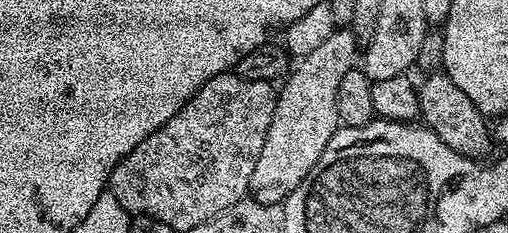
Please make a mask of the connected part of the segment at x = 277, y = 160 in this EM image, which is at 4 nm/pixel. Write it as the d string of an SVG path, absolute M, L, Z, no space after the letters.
M337 28L333 36L321 44L321 48L316 48L309 52L309 56L302 58L278 87L275 115L270 122L261 156L250 177L249 192L257 202L264 206L285 202L316 166L329 140L339 129L338 88L345 72L356 65L360 50L361 43L355 37L354 30Z

